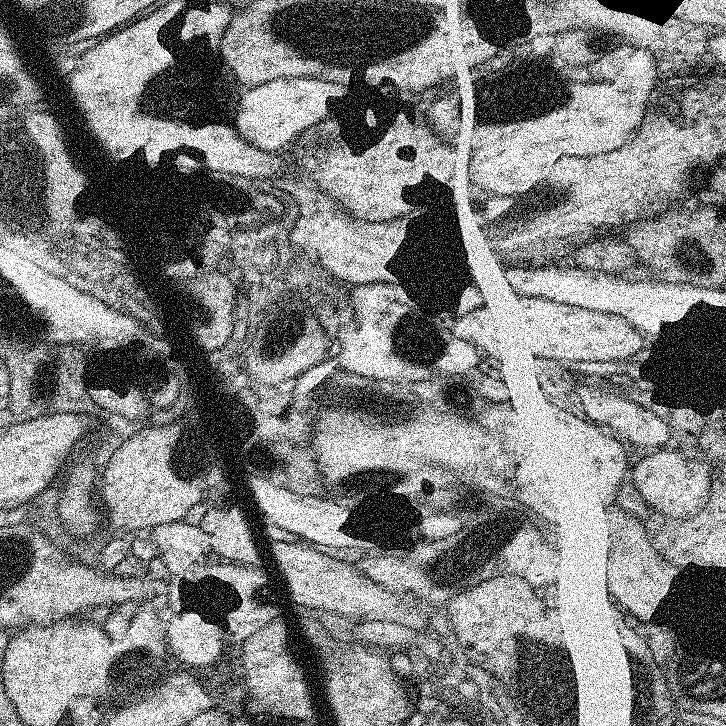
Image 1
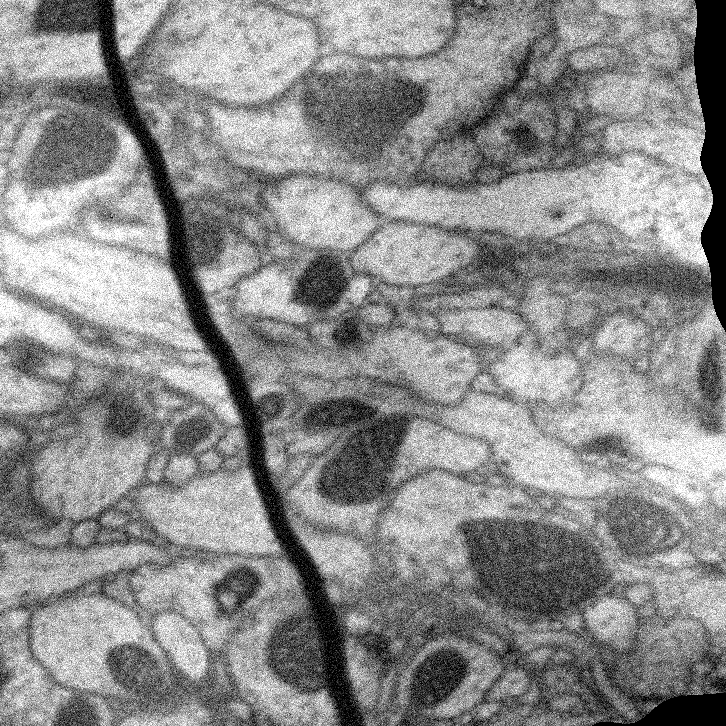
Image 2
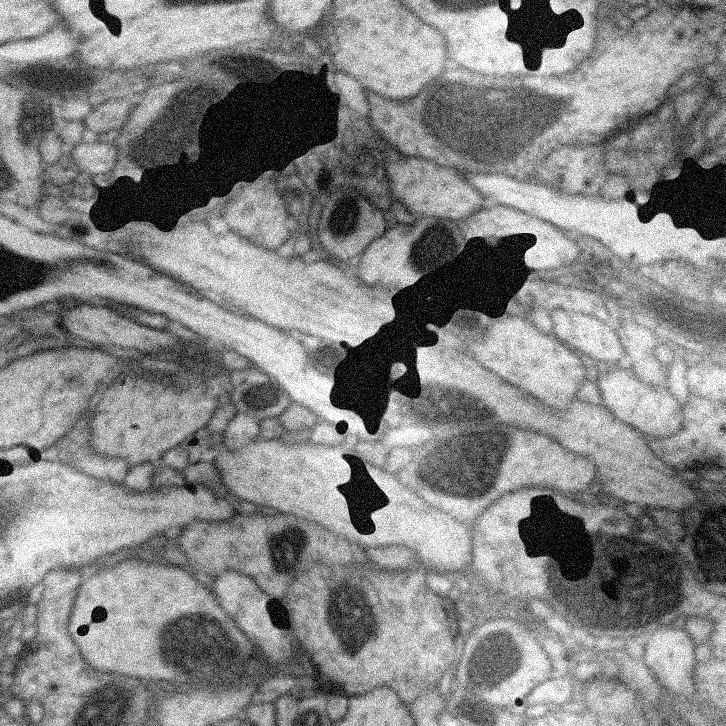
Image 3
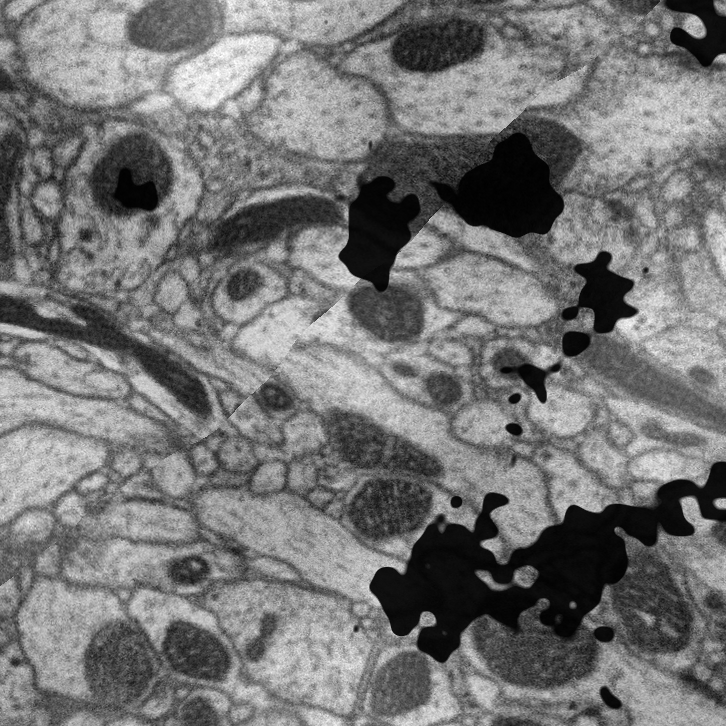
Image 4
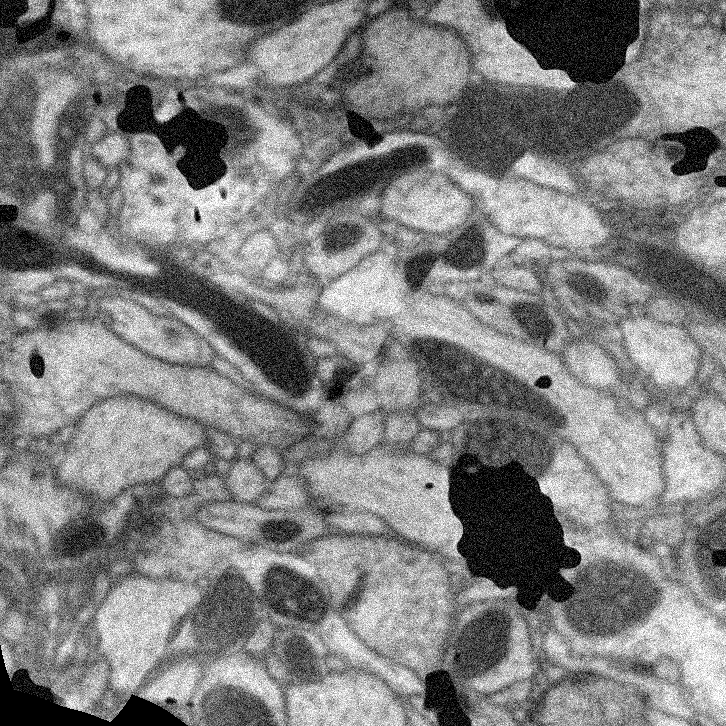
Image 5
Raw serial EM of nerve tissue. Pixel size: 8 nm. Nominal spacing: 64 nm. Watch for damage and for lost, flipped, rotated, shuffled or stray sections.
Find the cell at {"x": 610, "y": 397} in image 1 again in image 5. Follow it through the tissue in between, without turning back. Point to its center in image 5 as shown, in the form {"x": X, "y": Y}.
{"x": 661, "y": 355}

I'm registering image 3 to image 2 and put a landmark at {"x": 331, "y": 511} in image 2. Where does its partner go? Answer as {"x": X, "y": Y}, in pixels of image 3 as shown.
{"x": 431, "y": 496}

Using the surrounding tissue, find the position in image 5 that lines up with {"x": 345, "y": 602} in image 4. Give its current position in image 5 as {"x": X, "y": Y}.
{"x": 442, "y": 557}

